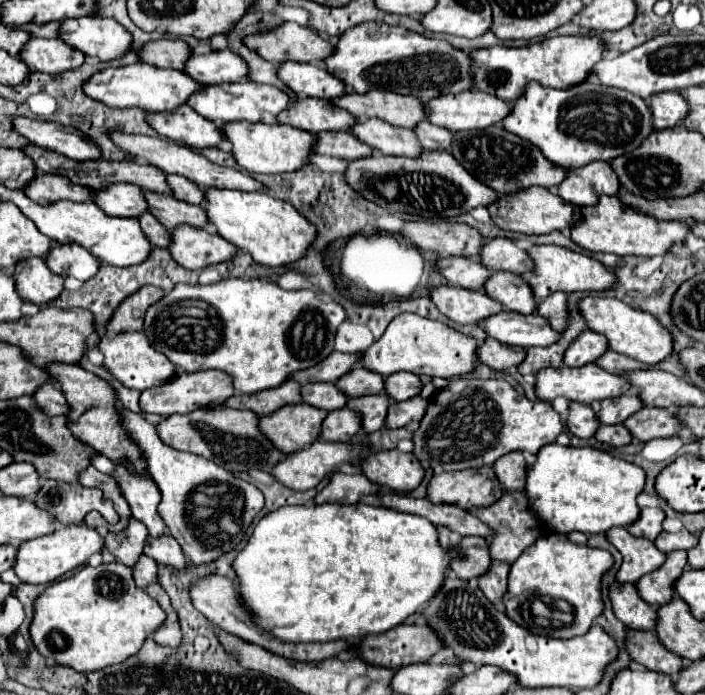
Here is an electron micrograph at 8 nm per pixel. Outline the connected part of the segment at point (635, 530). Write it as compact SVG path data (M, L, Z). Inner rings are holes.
M643 508L639 520L629 526L629 532L633 536L641 536L641 538L647 538L653 542L659 536L659 532L663 530L663 526L661 526L663 518L665 518L665 512L661 508Z

